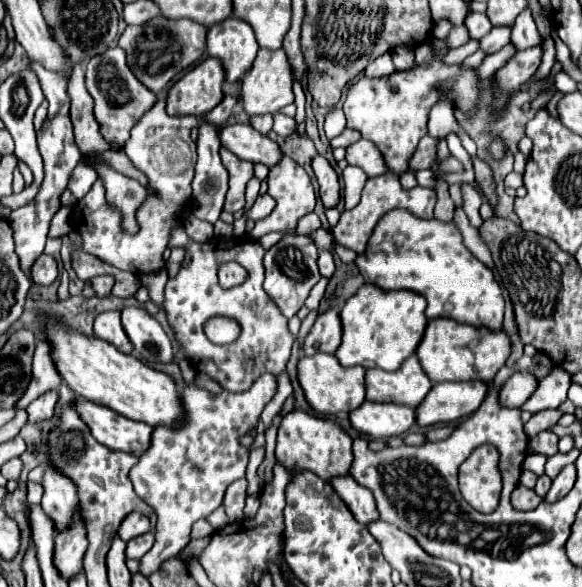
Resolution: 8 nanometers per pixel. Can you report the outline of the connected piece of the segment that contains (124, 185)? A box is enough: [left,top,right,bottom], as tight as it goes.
[96,165,146,233]

